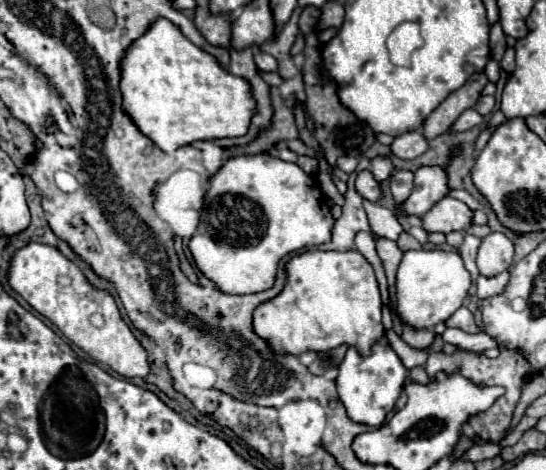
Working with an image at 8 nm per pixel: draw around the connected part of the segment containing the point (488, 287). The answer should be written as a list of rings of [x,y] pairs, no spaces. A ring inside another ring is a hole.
[[[504,271],[504,273],[500,273],[500,275],[494,275],[494,277],[484,277],[484,275],[480,275],[478,279],[476,279],[476,287],[478,287],[478,299],[486,299],[486,297],[490,297],[490,295],[498,295],[498,293],[502,293],[502,289],[506,287],[506,281],[508,281],[508,271]]]

